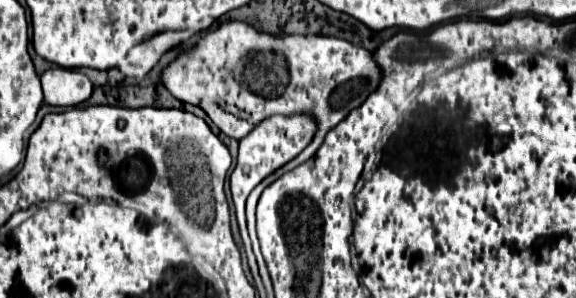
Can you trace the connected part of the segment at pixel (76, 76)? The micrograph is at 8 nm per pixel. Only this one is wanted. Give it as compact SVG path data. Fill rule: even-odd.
M54 67L42 73L44 101L50 105L80 105L92 93L92 83L80 71Z

